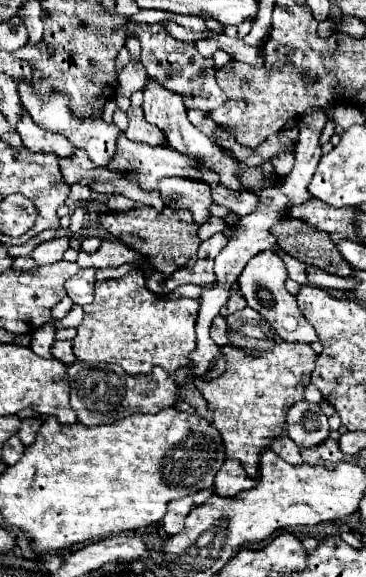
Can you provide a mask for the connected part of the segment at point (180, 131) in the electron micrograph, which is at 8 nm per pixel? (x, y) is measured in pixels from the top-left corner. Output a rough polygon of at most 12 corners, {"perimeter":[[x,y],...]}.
{"perimeter":[[156,80],[144,88],[144,116],[166,144],[242,190],[232,156],[186,118],[182,96]]}

